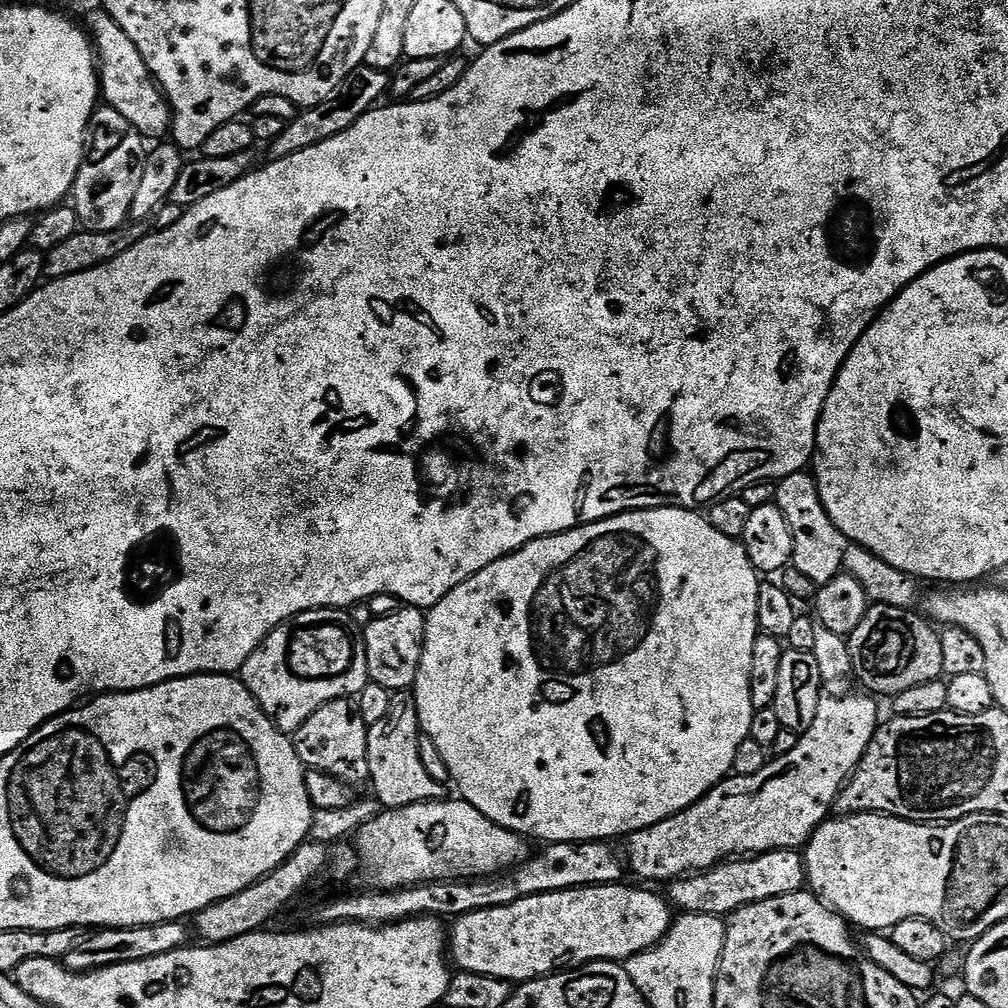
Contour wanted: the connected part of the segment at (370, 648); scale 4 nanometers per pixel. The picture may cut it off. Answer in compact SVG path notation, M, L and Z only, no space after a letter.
M396 606L393 612L373 618L370 626L363 629L369 681L391 693L411 689L416 683L422 662L425 630L426 612L423 608Z

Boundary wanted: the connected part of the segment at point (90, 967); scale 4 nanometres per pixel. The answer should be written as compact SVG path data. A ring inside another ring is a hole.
M167 920L166 922L158 922L157 924L134 926L133 928L96 930L91 934L85 935L84 941L78 946L74 946L74 950L70 950L70 954L64 956L62 963L70 972L97 972L99 968L109 968L110 966L118 966L126 962L142 962L146 958L158 958L158 954L170 954L189 943L188 932L190 936L190 928L189 925L188 928L186 925L187 923L178 920Z

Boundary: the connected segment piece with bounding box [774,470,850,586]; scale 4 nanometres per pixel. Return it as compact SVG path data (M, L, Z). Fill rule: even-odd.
M805 470L783 476L777 483L774 503L782 510L782 514L786 514L786 522L790 522L790 534L794 538L791 567L797 568L813 586L825 584L841 575L850 541L842 534L842 530L838 530L838 526L834 526L830 514L826 514L815 475Z

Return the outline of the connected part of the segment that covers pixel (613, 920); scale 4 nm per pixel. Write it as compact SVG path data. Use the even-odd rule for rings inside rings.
M627 883L596 884L593 888L567 888L561 892L534 894L513 904L487 908L459 917L450 928L450 960L461 972L523 982L551 976L565 966L591 964L594 960L627 962L631 956L655 948L672 928L674 908L663 895L644 888L627 888Z

